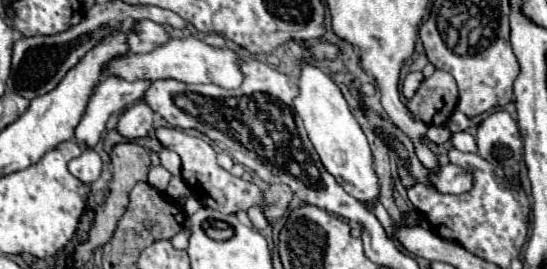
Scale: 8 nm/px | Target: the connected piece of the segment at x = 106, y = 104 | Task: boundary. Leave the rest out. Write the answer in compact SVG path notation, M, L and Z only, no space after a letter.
M118 77L104 79L94 89L94 93L86 105L86 111L84 111L78 127L74 129L74 139L90 149L96 147L96 143L100 141L100 137L106 129L108 115L124 111L126 107L134 105L144 95L148 85L150 83L146 83L146 81L126 83L124 79L118 79Z

